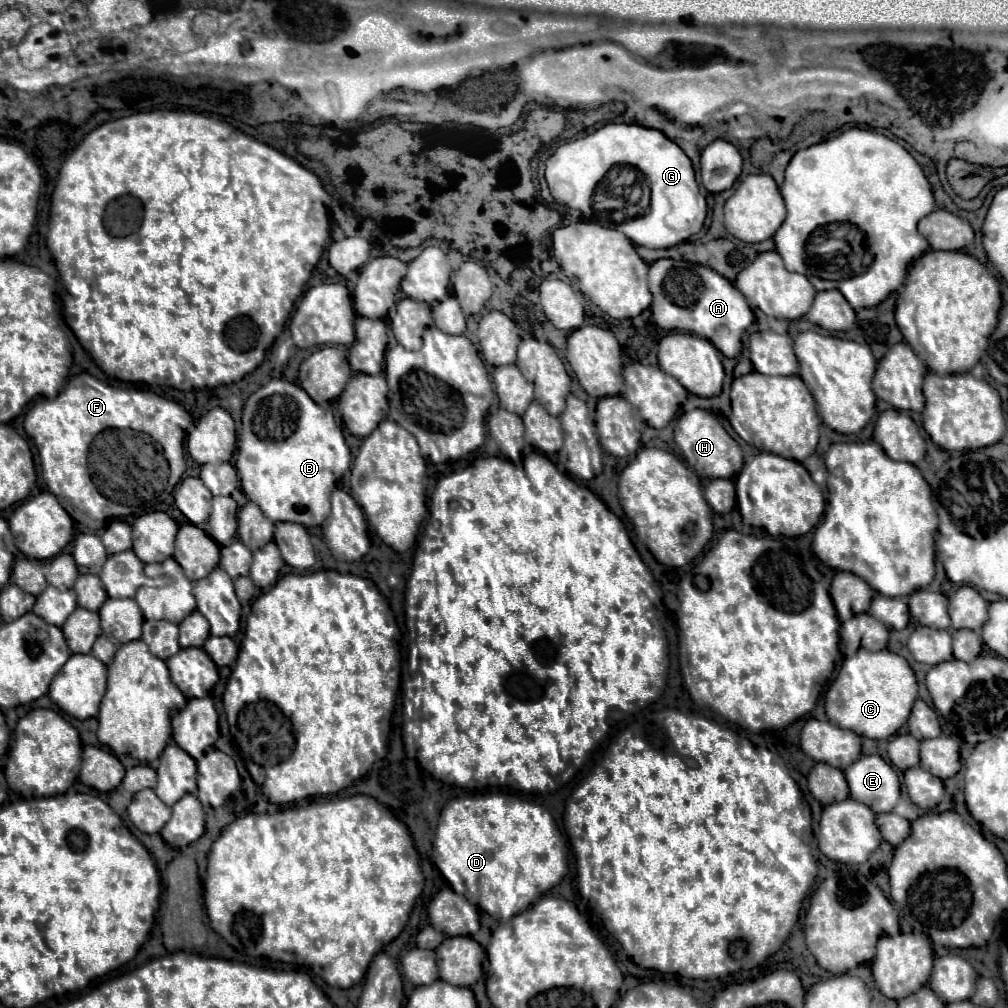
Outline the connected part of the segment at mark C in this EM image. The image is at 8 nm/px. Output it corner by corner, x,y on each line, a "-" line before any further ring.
859,648
855,656
847,658
837,672
835,682
825,696
825,712
839,728
857,732
873,740
887,740
909,718
911,706
917,700
917,678
909,662
889,650
869,652

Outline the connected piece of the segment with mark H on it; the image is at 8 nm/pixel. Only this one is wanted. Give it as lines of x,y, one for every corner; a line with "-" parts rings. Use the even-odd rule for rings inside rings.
693,410
683,414
675,424
675,442
683,452
683,458
701,478
735,478
743,466
743,454
739,444
727,434
715,414
707,410

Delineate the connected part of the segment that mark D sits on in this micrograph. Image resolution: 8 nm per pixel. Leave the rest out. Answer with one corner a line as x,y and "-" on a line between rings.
477,793
477,795
453,798
449,800
449,802
445,804
445,808
441,810
441,816
439,816
439,824
437,824
433,842
433,862
437,864
437,868
441,870
441,874
445,876
445,880
451,884
451,888
453,888
457,894
463,894
471,904
479,906
479,908
485,910
489,916
493,916
493,918
497,918
497,920
501,920
501,922
509,922
515,914
523,912
531,902
535,902
535,900
541,898
547,890
551,890
553,886
557,886
557,884
561,882
561,878
563,878
565,872
567,872
567,848
565,848
565,840
563,840
561,832
557,830
557,826
555,826
555,822
553,822
553,816
551,816
542,805
522,800
509,794
489,793
486,796
486,794

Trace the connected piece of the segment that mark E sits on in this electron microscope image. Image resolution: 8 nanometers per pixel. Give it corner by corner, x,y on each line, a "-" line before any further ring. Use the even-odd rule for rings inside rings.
877,754
861,756
845,768
845,778
851,798
867,804
875,814
891,812
899,802
899,778
895,770

